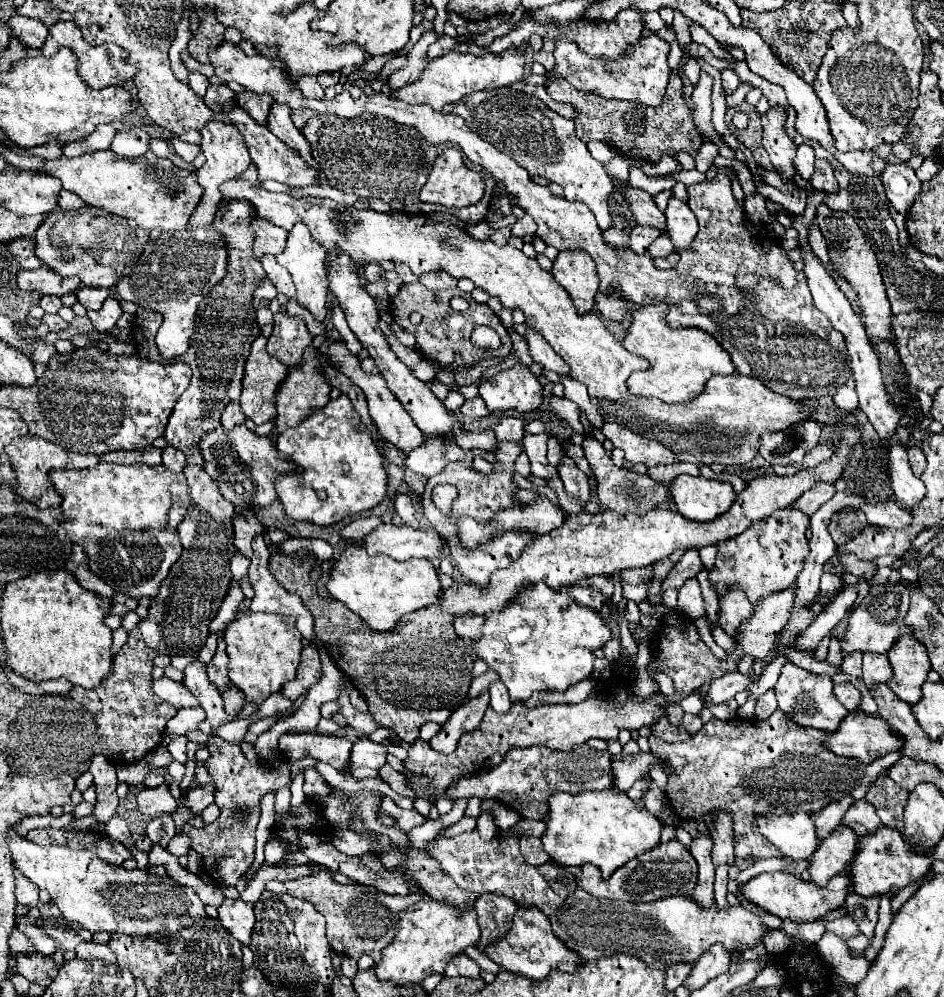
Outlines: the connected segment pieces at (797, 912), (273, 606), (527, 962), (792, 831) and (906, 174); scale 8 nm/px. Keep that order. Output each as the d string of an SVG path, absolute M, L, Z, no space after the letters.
M772 872L772 874L760 874L748 880L746 884L742 884L740 892L744 894L748 902L768 910L770 914L778 918L790 918L794 922L814 922L814 920L824 918L824 914L838 910L844 904L850 892L850 876L838 874L826 886L816 886L816 882L800 880L788 872Z
M256 536L252 542L252 564L250 564L250 586L254 590L252 606L254 612L276 612L296 618L296 628L302 632L302 636L316 646L316 632L314 632L314 618L312 612L302 604L302 600L290 592L286 592L270 574L270 552L264 544L262 536Z
M518 910L508 934L500 942L488 944L484 948L484 952L500 968L520 974L524 978L532 978L532 980L544 980L548 976L548 972L554 968L570 972L572 968L576 968L582 962L582 958L578 954L572 954L572 950L568 950L566 944L562 944L554 936L554 932L550 928L550 920L546 918L546 914L540 914L540 910Z
M804 812L782 814L776 818L758 818L760 832L784 854L794 860L808 860L820 840L816 838L816 826Z
M886 164L880 176L886 196L900 214L908 214L916 196L920 194L920 180L906 164Z

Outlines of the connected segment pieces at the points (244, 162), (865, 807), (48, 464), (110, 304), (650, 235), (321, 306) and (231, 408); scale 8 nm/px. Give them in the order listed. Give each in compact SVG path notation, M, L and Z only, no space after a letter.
M208 122L204 128L202 128L202 154L206 156L206 162L202 168L196 170L196 176L198 176L198 184L204 188L204 196L200 198L196 210L192 212L192 218L190 218L190 226L188 228L208 228L212 226L212 220L214 220L214 214L218 210L218 204L222 202L222 192L220 192L220 186L232 178L240 178L242 172L250 166L250 154L244 146L244 140L242 136L236 132L236 128L232 124L224 124L224 122Z
M856 800L854 806L844 814L842 818L842 824L850 824L850 822L860 822L864 824L870 832L874 832L876 828L882 828L882 822L876 814L876 808L872 804L868 804L866 800Z
M22 436L22 438L14 438L6 448L6 454L12 462L12 468L16 472L16 494L20 494L20 498L32 502L38 508L56 508L60 506L60 496L56 494L54 486L48 480L48 472L54 468L92 468L98 464L98 456L96 454L74 454L70 450L64 450L44 438L32 438Z
M108 298L98 312L88 312L88 318L92 320L94 328L100 332L110 330L120 316L122 316L122 308L120 308L120 302L114 298Z
M634 226L632 234L630 234L630 248L636 254L646 254L650 242L656 236L660 236L660 232L656 228L652 228L652 226Z
M296 224L290 230L284 252L276 256L276 262L280 266L284 266L294 280L298 304L308 308L318 322L324 320L324 316L328 314L328 308L330 308L330 288L328 288L326 270L324 270L324 258L326 258L326 250L318 242L312 242L312 234L308 234L308 226L304 226L304 224Z
M230 402L230 404L224 408L222 424L226 424L228 428L232 428L232 426L240 426L244 420L246 420L246 416L244 416L244 412L240 410L238 402Z

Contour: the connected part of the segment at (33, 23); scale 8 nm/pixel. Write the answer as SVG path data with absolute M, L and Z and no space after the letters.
M12 16L8 20L12 32L30 48L41 49L48 35L48 28L38 18L28 16Z

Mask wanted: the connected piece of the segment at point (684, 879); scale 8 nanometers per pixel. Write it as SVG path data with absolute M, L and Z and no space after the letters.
M670 840L666 844L658 844L646 854L636 856L622 868L618 868L608 880L600 878L600 870L592 864L580 866L580 876L576 876L578 888L590 892L594 898L612 898L622 902L654 902L666 896L690 896L698 878L696 860L692 854L678 842Z

